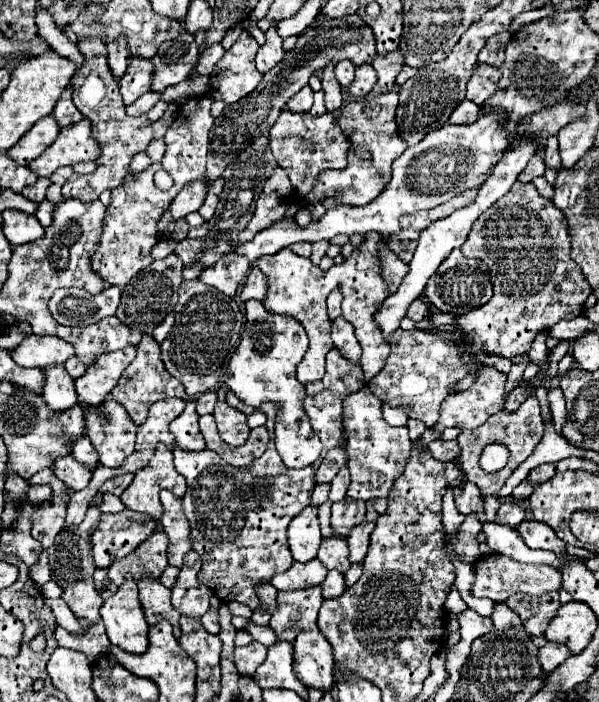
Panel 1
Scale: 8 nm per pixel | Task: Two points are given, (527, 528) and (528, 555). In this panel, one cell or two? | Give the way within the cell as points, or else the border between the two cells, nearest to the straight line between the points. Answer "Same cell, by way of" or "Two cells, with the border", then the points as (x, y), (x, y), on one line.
Two cells, with the border (517, 528), (519, 535), (521, 535), (528, 548), (549, 550), (566, 557)

